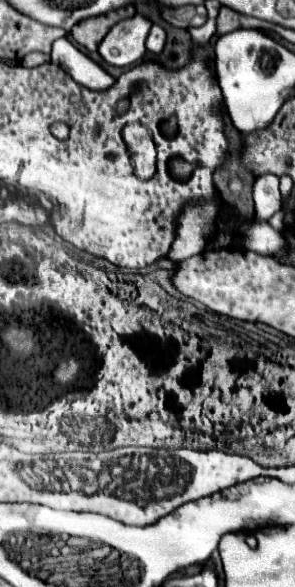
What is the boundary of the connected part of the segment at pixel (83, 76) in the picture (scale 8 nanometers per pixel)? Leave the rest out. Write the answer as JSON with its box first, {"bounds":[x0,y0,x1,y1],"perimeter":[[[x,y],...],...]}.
{"bounds":[51,38,115,90],"perimeter":[[[59,38],[53,42],[51,62],[63,66],[77,84],[89,88],[89,90],[109,90],[109,86],[115,84],[115,78],[107,74],[95,60],[91,60],[87,54],[77,50],[67,38]]]}

